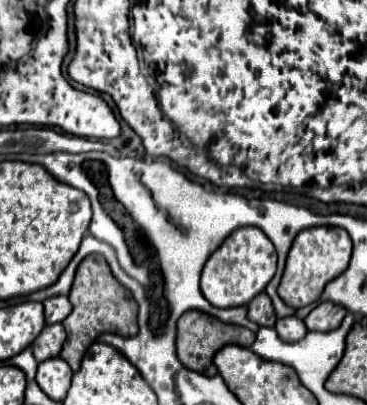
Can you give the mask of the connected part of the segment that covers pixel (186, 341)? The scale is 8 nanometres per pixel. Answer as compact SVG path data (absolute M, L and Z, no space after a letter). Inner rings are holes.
M187 311L181 315L179 323L177 323L177 357L179 361L191 369L191 371L199 371L207 377L213 377L217 373L215 365L213 365L213 355L225 347L225 345L241 345L241 347L251 347L255 341L255 333L249 331L247 327L241 327L241 325L229 325L229 323L223 323L219 321L217 317L213 315L207 315L203 311Z

